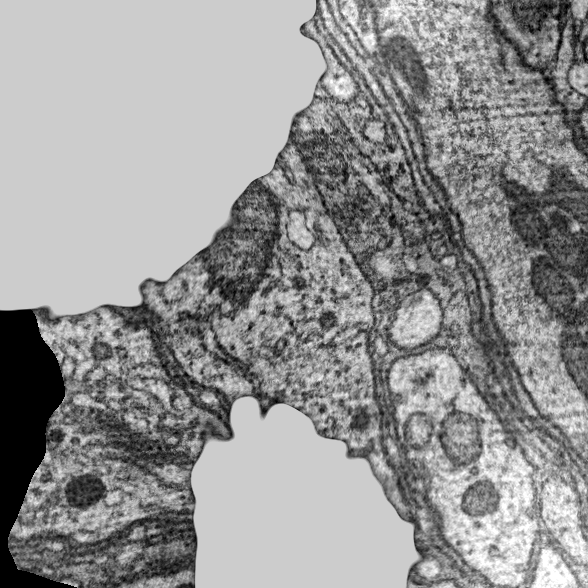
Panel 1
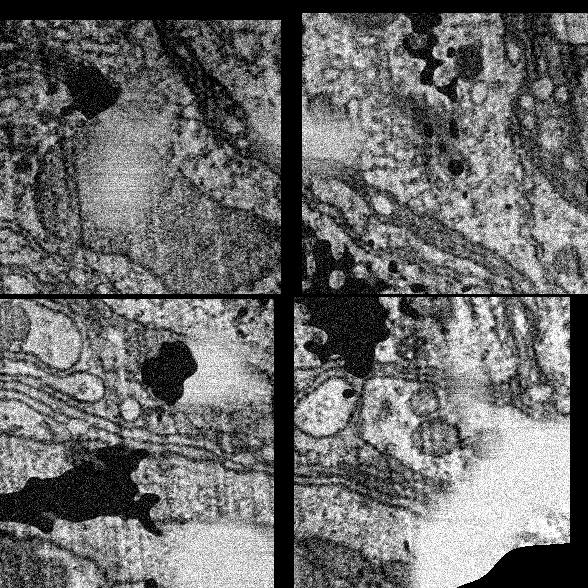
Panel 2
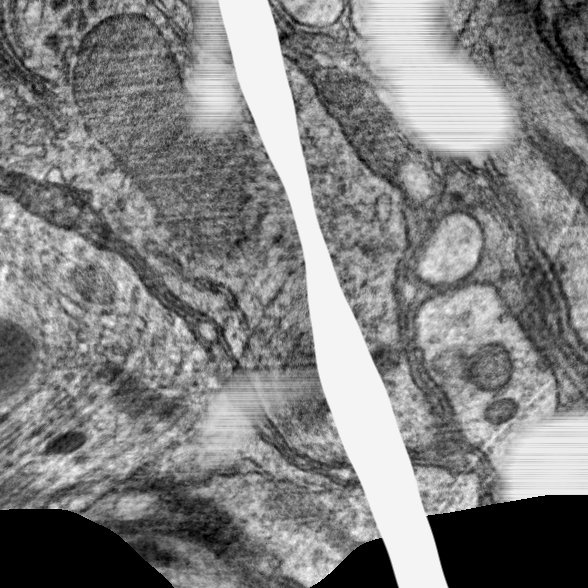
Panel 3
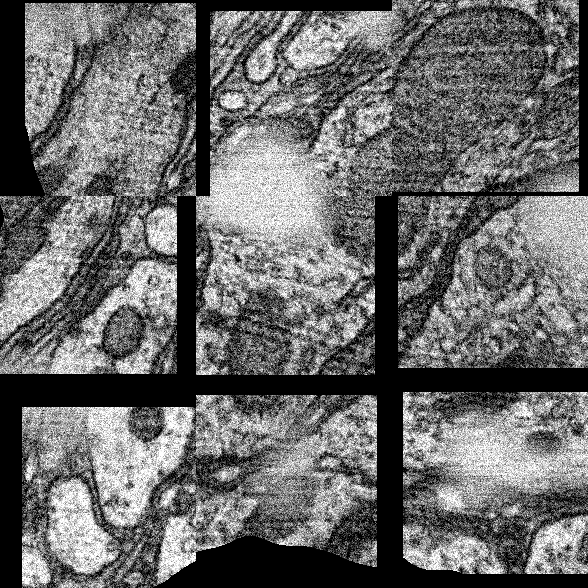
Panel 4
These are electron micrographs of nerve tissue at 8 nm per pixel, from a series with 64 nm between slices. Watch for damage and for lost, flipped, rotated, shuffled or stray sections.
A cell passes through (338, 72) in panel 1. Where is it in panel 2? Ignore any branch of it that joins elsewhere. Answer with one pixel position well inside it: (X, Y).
(88, 388)

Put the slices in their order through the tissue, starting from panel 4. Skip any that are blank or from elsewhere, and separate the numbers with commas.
4, 3, 2, 1

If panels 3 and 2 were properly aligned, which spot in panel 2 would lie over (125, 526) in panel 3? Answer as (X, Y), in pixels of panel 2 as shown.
(576, 124)

